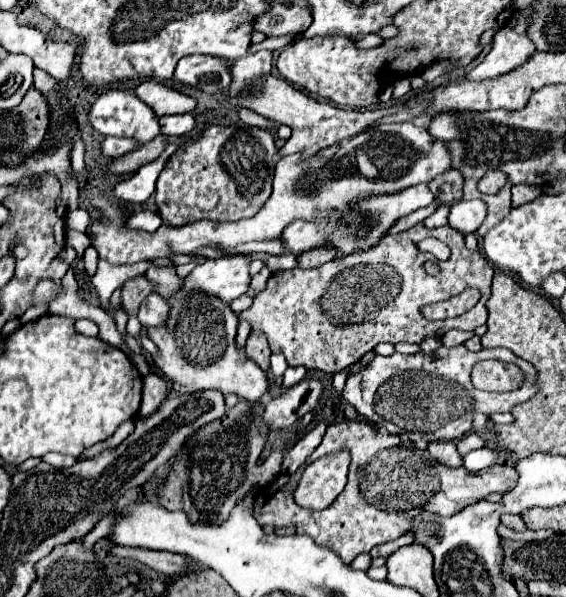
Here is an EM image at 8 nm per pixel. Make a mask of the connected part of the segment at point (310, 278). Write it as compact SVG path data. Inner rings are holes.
M417 223L403 233L383 237L371 251L337 257L315 269L291 269L273 273L267 281L267 287L253 299L249 311L239 313L237 317L241 321L249 321L253 333L265 333L271 353L283 353L291 367L303 365L307 369L319 369L333 375L347 365L359 361L379 343L419 343L425 337L443 337L449 329L473 331L475 327L483 325L487 321L487 299L491 297L493 275L495 271L487 263L487 259L481 257L481 253L471 253L465 247L463 233L455 231L453 227L429 229L423 223ZM427 237L437 237L439 241L447 243L451 249L451 257L447 261L439 261L435 255L419 251L417 243ZM425 261L433 261L435 265L439 265L441 273L437 277L427 275L423 269ZM355 263L387 263L387 267L395 267L395 271L399 271L399 295L395 295L391 303L383 303L383 307L375 311L375 319L363 319L363 323L351 323L351 327L341 327L333 321L333 315L323 309L323 299L327 299L327 287L331 287L331 279L335 279L339 271L355 267ZM471 287L481 293L481 299L467 313L445 321L429 321L423 317L421 309L425 305L447 301Z

